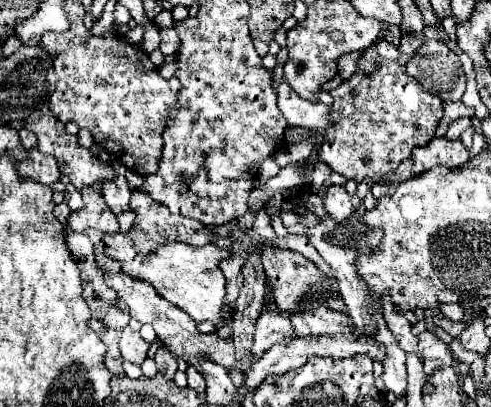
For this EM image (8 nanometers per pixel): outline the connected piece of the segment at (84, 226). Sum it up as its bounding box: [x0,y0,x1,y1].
[67,187,119,233]

